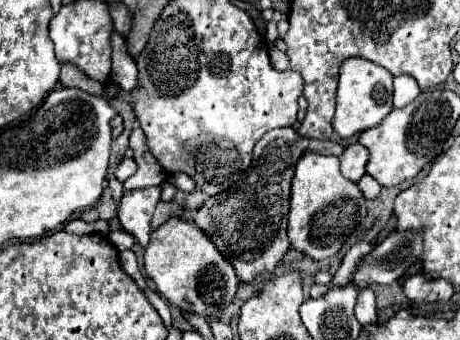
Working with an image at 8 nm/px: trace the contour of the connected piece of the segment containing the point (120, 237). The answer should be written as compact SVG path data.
M123 230L110 232L108 240L119 252L130 249L135 243L133 235Z

